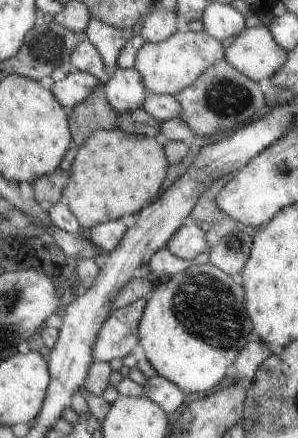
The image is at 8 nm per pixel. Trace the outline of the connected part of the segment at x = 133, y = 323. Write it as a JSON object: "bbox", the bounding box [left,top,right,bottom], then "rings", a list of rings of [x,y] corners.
{"bbox":[92,297,148,363],"rings":[[[148,297],[142,298],[111,312],[92,346],[94,361],[109,363],[115,358],[123,359],[137,346],[137,325],[147,300]]]}

